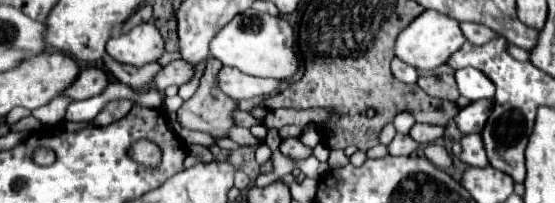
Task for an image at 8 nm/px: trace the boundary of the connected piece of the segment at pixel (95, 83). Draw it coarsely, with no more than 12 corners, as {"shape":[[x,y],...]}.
{"shape":[[81,69],[63,91],[75,101],[103,91],[107,75],[101,69]]}

